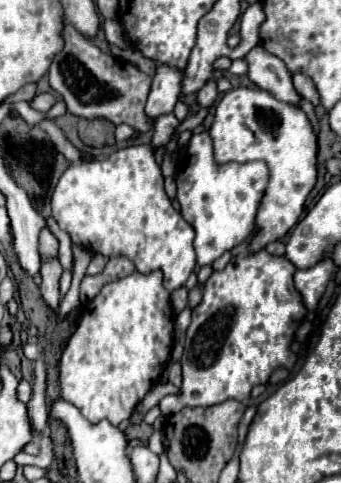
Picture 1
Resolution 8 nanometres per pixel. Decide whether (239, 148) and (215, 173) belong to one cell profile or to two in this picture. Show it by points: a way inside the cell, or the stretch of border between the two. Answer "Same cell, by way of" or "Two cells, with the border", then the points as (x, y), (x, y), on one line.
Two cells, with the border (210, 132), (213, 140), (214, 158), (218, 164), (262, 161), (268, 165), (270, 181), (256, 216), (256, 233), (252, 236)

